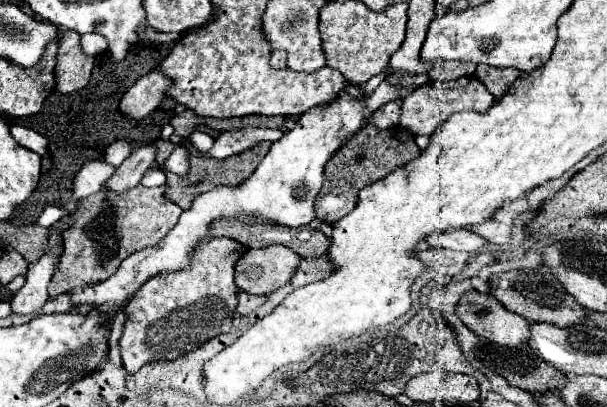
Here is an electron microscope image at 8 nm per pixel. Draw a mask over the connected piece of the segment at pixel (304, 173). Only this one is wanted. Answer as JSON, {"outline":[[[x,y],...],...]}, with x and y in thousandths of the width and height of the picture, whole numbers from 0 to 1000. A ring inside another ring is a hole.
{"outline":[[[646,174],[636,199],[629,199],[626,214],[619,214],[610,233],[580,238],[573,229],[563,229],[554,253],[524,258],[507,268],[494,283],[484,317],[471,322],[458,346],[448,351],[442,381],[432,391],[432,400],[422,410],[422,420],[405,440],[395,459],[356,459],[316,494],[316,509],[303,518],[293,538],[293,548],[283,558],[283,568],[247,612],[231,612],[208,631],[198,651],[198,661],[175,690],[158,700],[142,700],[138,710],[119,720],[119,744],[142,749],[152,744],[158,764],[178,779],[185,794],[201,744],[224,720],[250,676],[260,676],[264,666],[297,666],[310,656],[316,612],[339,592],[343,558],[353,538],[366,533],[389,533],[389,528],[418,528],[428,538],[451,543],[458,553],[471,558],[498,558],[507,553],[521,523],[517,523],[517,489],[530,459],[534,445],[534,405],[537,396],[554,376],[554,366],[573,342],[573,332],[583,332],[600,297],[610,292],[616,273],[623,273],[629,258],[643,248],[656,248],[659,219],[669,214],[692,214],[702,204],[702,184],[675,184],[662,174]]]}

